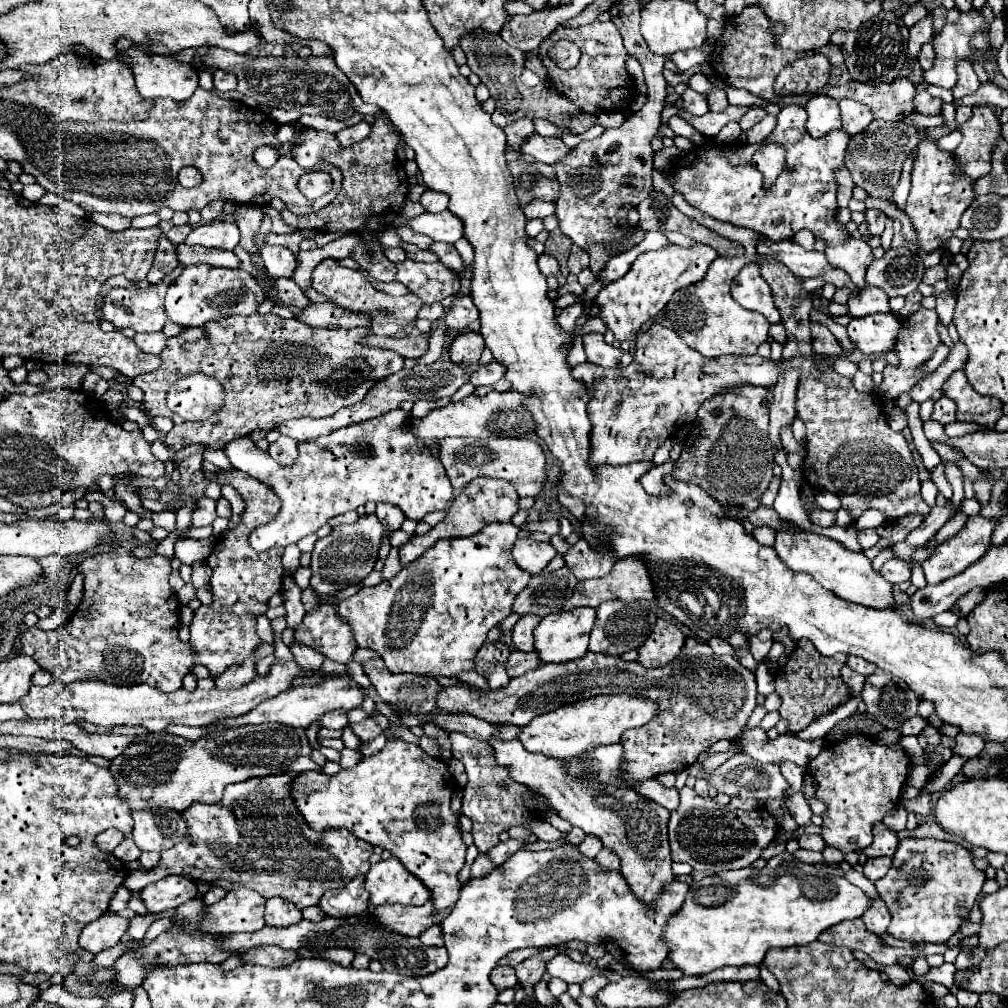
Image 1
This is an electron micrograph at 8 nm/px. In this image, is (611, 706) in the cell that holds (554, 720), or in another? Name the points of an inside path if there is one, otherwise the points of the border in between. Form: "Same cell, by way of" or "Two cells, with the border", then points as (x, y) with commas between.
Same cell, by way of (583, 717), (599, 713)

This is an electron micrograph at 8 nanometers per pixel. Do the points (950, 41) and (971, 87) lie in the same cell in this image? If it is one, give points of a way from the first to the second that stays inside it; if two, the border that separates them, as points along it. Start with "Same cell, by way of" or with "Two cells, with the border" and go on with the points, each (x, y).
Two cells, with the border (952, 90), (958, 81), (958, 75), (956, 72), (956, 62), (959, 62), (960, 60), (969, 60), (970, 62), (972, 62)

